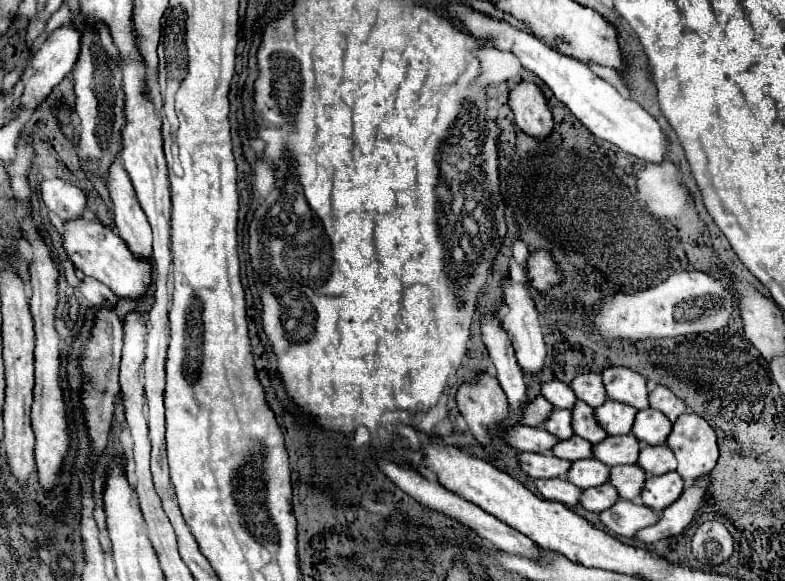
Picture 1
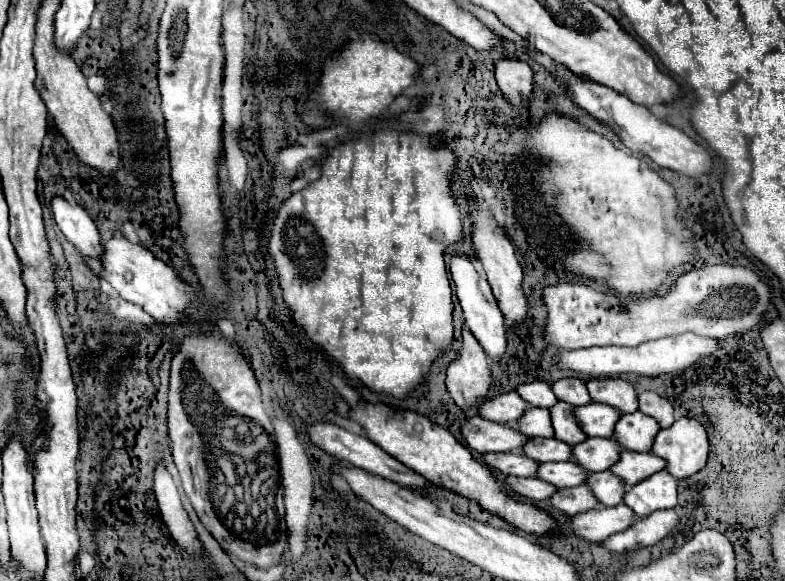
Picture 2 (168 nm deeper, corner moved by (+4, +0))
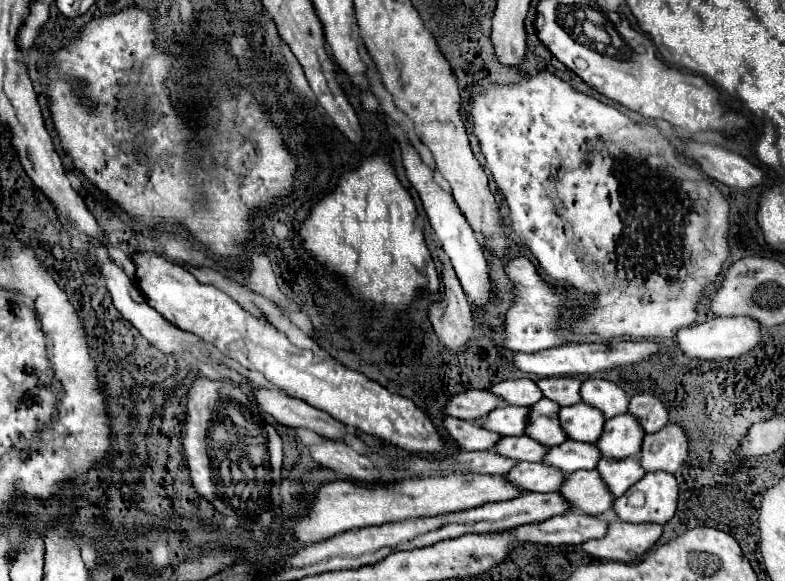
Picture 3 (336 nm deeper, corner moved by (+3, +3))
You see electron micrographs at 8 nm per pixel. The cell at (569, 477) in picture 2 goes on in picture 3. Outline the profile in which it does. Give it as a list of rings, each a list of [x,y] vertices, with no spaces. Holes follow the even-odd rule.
[[[519,462],[515,464],[505,478],[519,490],[525,492],[555,492],[557,484],[561,484],[561,472],[553,468],[545,468],[545,464],[531,464],[531,462]]]

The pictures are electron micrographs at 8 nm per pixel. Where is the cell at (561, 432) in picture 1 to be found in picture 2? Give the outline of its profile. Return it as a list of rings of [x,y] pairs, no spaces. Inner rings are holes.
[[[530,407],[530,411],[524,413],[524,417],[520,417],[518,431],[522,431],[528,437],[552,437],[554,431],[550,421],[550,411]]]

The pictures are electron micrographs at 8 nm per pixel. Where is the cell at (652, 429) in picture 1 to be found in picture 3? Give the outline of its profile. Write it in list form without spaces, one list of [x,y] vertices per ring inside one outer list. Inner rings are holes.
[[[621,414],[605,422],[603,434],[597,440],[597,448],[601,452],[601,458],[623,460],[629,456],[637,456],[637,452],[641,452],[643,436],[645,434],[637,428],[633,416]]]

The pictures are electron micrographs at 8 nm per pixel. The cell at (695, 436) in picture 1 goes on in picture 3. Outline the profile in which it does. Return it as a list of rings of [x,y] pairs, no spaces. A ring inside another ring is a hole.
[[[667,424],[661,432],[645,434],[641,444],[639,464],[645,472],[675,472],[689,454],[685,430],[677,424]]]

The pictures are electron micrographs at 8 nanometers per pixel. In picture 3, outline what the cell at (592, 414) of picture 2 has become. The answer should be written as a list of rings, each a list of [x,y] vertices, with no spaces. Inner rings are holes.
[[[575,404],[559,410],[559,422],[569,440],[595,444],[603,432],[605,418],[597,408],[589,408],[589,404]]]

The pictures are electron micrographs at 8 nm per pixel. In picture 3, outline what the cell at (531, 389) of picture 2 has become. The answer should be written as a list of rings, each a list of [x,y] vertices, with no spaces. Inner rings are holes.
[[[519,378],[519,380],[503,380],[499,384],[493,384],[491,388],[487,388],[491,394],[499,396],[501,400],[505,400],[507,404],[513,406],[525,406],[529,408],[529,404],[535,404],[537,400],[541,400],[541,392],[537,392],[537,384],[529,378]]]

